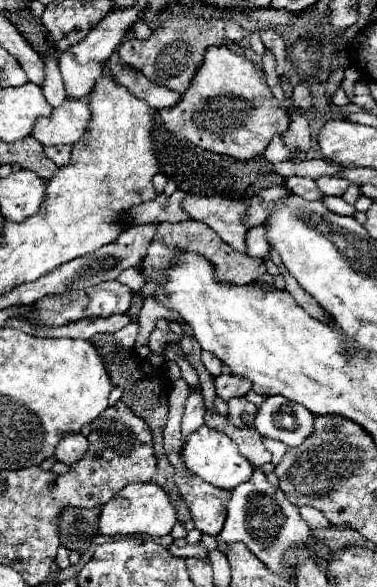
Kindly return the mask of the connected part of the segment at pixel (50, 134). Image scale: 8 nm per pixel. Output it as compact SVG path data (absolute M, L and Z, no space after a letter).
M66 99L50 117L36 121L32 135L42 145L76 145L86 137L90 109L84 101Z

